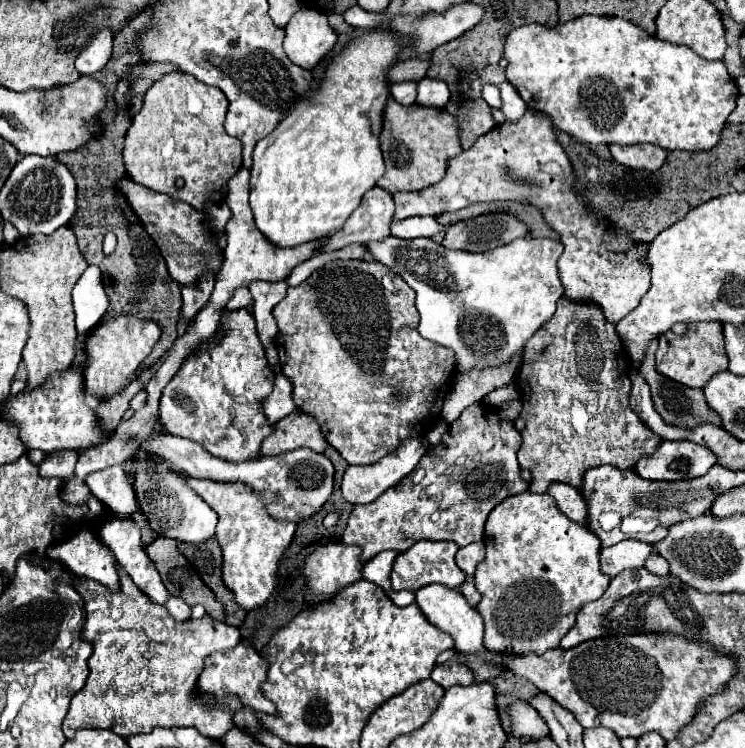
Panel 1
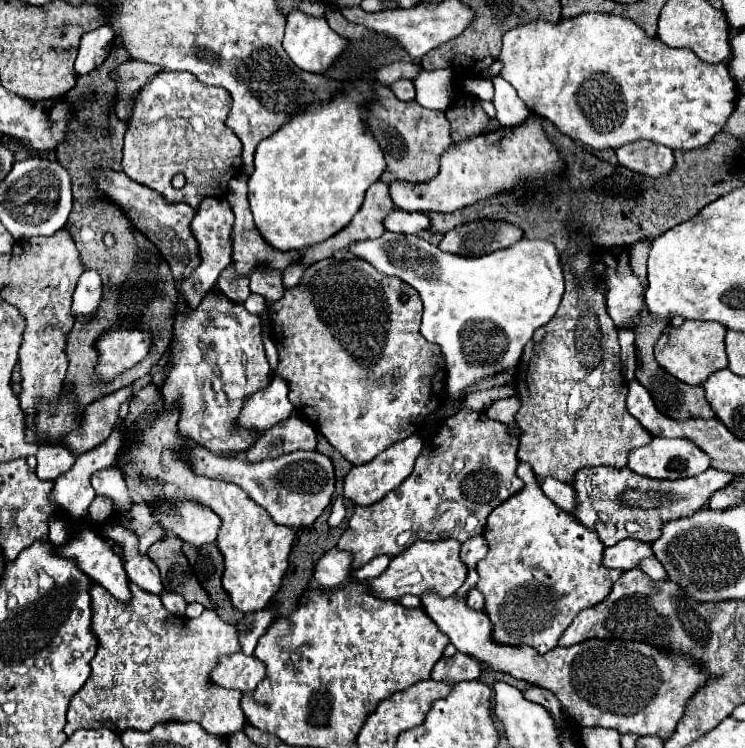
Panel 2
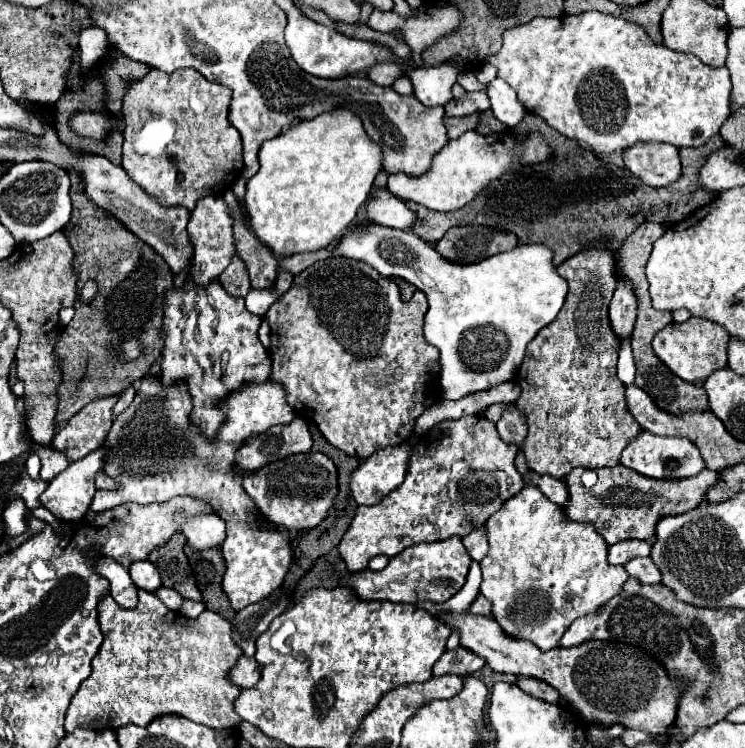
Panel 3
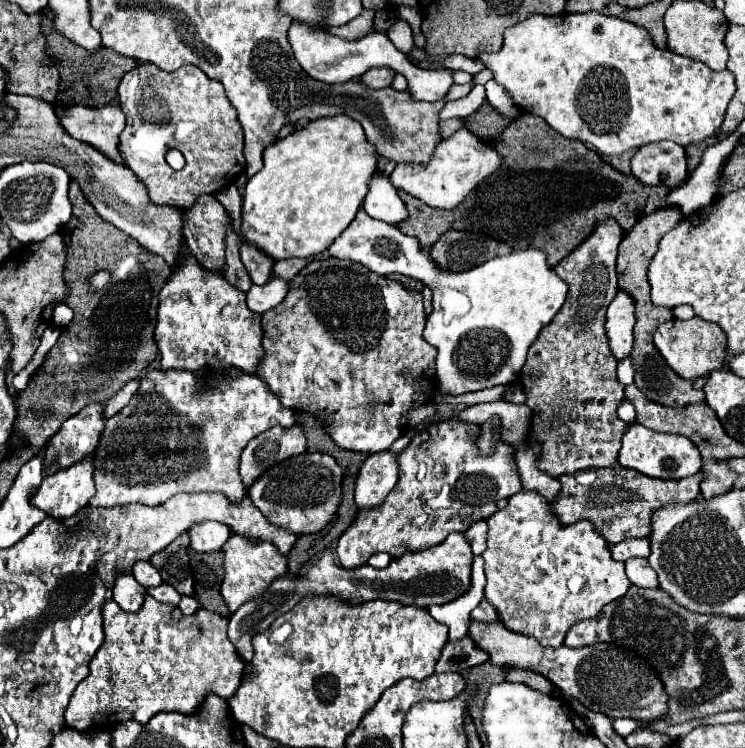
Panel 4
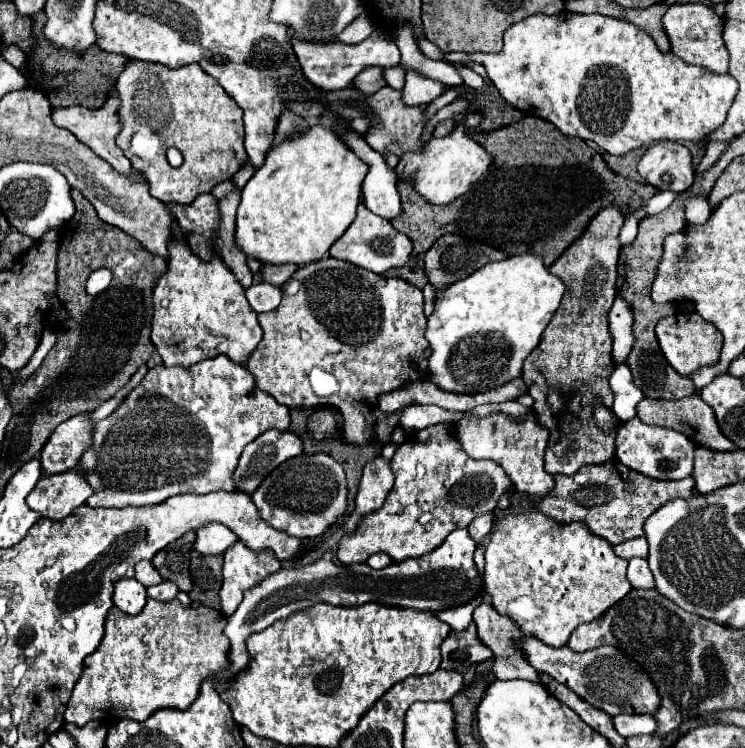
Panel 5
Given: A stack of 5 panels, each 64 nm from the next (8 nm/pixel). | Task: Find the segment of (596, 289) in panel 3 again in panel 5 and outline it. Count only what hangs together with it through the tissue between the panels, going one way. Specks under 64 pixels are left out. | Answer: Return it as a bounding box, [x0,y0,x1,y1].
[522,204,624,474]

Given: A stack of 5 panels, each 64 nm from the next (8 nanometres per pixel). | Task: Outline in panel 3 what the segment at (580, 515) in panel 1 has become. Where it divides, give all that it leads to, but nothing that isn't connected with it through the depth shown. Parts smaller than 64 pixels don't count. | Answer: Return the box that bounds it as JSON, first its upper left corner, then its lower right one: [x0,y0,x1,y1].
[528,470,568,506]

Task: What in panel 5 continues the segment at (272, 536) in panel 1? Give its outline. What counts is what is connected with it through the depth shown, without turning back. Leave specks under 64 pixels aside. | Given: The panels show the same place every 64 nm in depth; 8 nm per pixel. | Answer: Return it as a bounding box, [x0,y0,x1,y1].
[76,354,290,616]

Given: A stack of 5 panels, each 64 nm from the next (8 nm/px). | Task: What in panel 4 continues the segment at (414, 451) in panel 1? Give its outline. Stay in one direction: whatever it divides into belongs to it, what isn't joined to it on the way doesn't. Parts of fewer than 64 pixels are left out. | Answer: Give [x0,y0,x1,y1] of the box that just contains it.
[356,452,398,508]

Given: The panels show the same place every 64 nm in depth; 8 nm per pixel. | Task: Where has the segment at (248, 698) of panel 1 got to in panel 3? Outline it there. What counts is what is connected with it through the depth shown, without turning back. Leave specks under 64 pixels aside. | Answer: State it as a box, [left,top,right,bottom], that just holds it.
[232,656,260,688]

